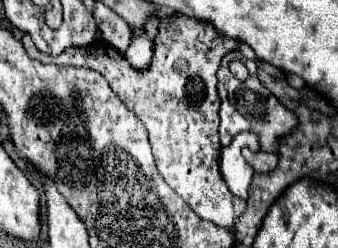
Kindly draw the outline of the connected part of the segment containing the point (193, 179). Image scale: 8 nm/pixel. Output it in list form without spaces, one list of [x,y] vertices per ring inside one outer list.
[[[172,16],[172,20],[162,20],[160,22],[160,32],[154,40],[154,58],[148,70],[140,72],[134,70],[128,60],[124,56],[120,56],[120,52],[116,52],[110,44],[106,44],[104,40],[96,40],[94,44],[90,44],[88,48],[68,48],[68,52],[60,54],[60,56],[46,56],[42,54],[32,40],[22,40],[24,48],[28,52],[28,56],[32,60],[38,60],[42,64],[58,64],[58,66],[82,66],[82,68],[90,68],[98,74],[102,74],[112,92],[124,102],[124,106],[134,112],[146,126],[148,134],[150,134],[150,144],[152,144],[152,152],[154,152],[154,160],[156,160],[156,168],[160,172],[160,176],[164,178],[164,182],[202,218],[208,220],[224,230],[232,230],[234,222],[242,216],[242,212],[246,210],[246,202],[240,200],[238,196],[232,196],[232,192],[228,190],[222,174],[220,174],[220,140],[218,140],[218,108],[220,108],[220,98],[216,92],[216,72],[220,68],[220,60],[232,52],[238,50],[240,40],[236,38],[226,38],[222,34],[218,34],[210,24],[204,24],[196,18],[188,18],[188,16]]]

